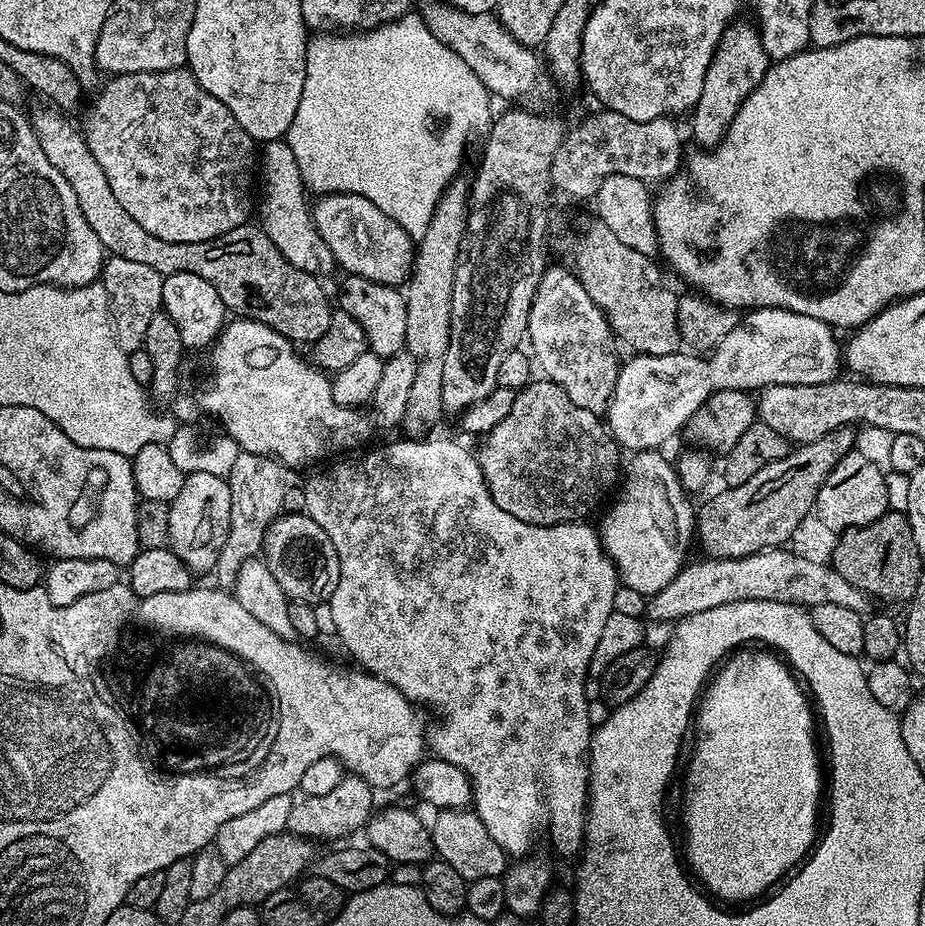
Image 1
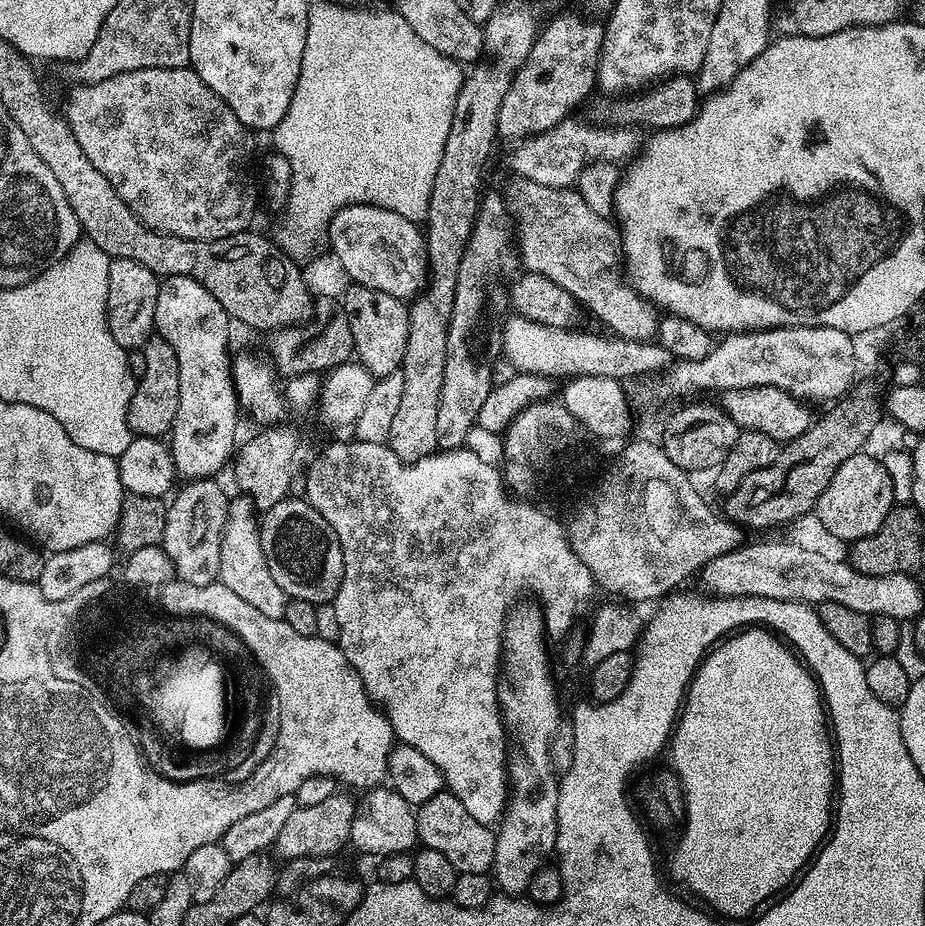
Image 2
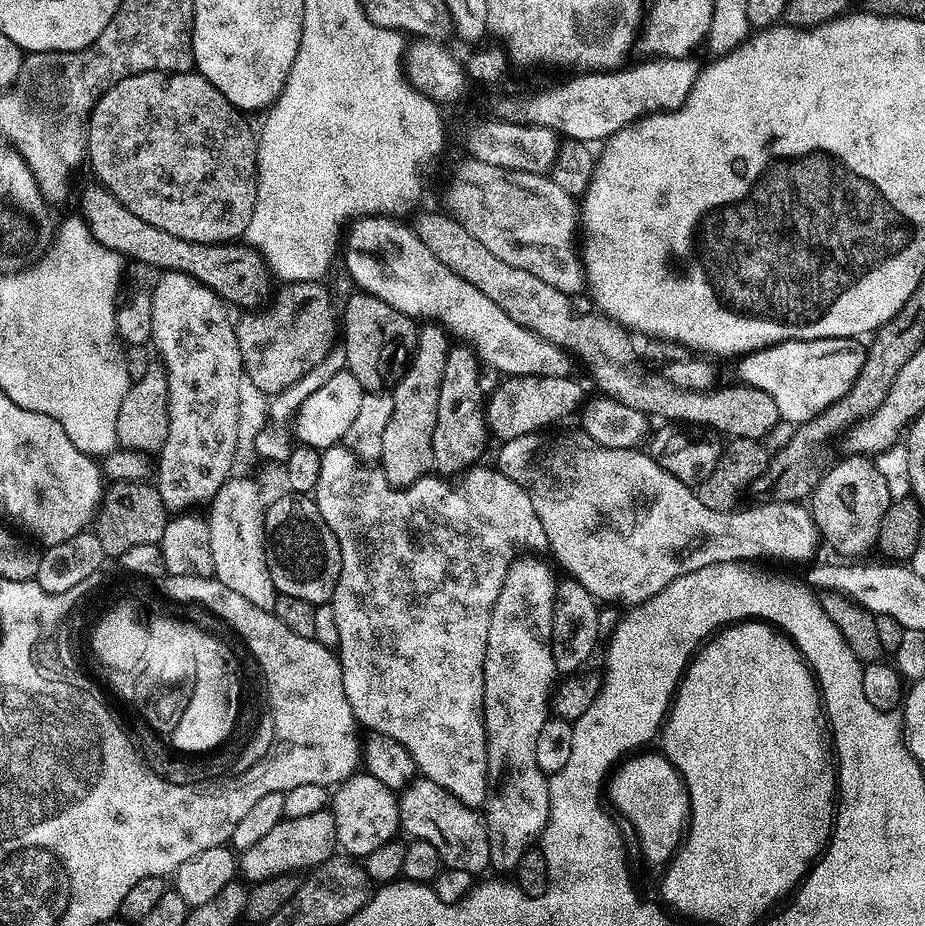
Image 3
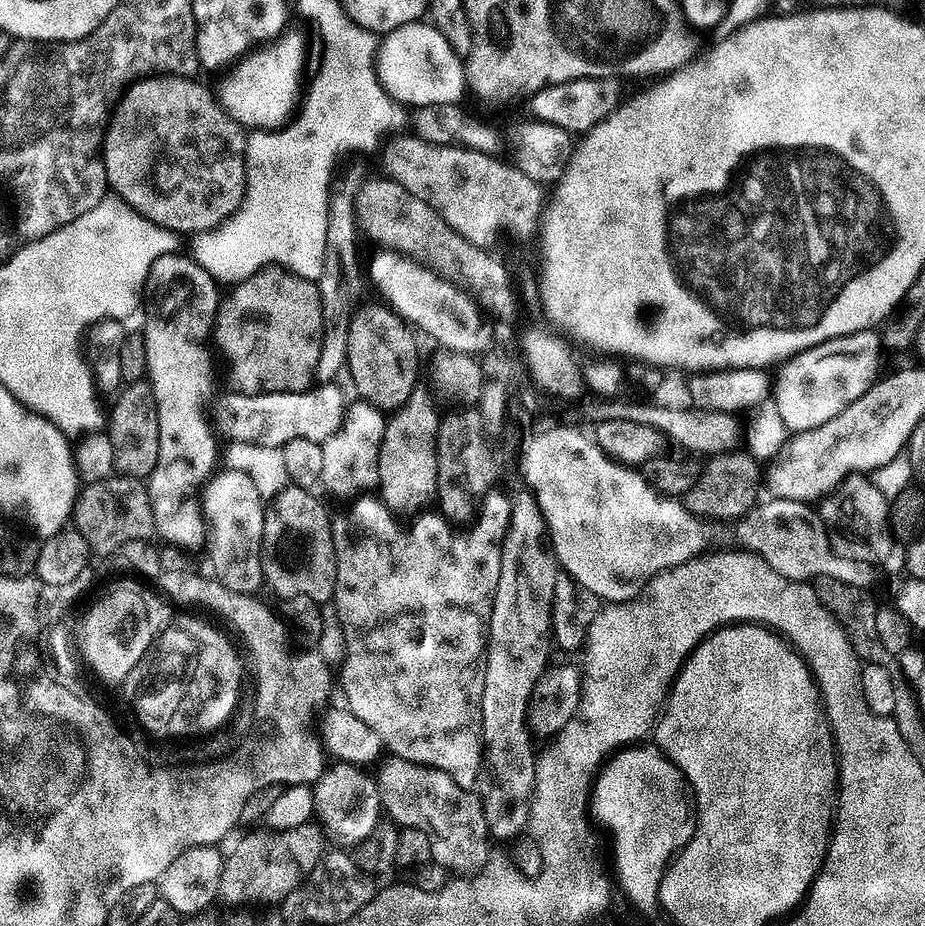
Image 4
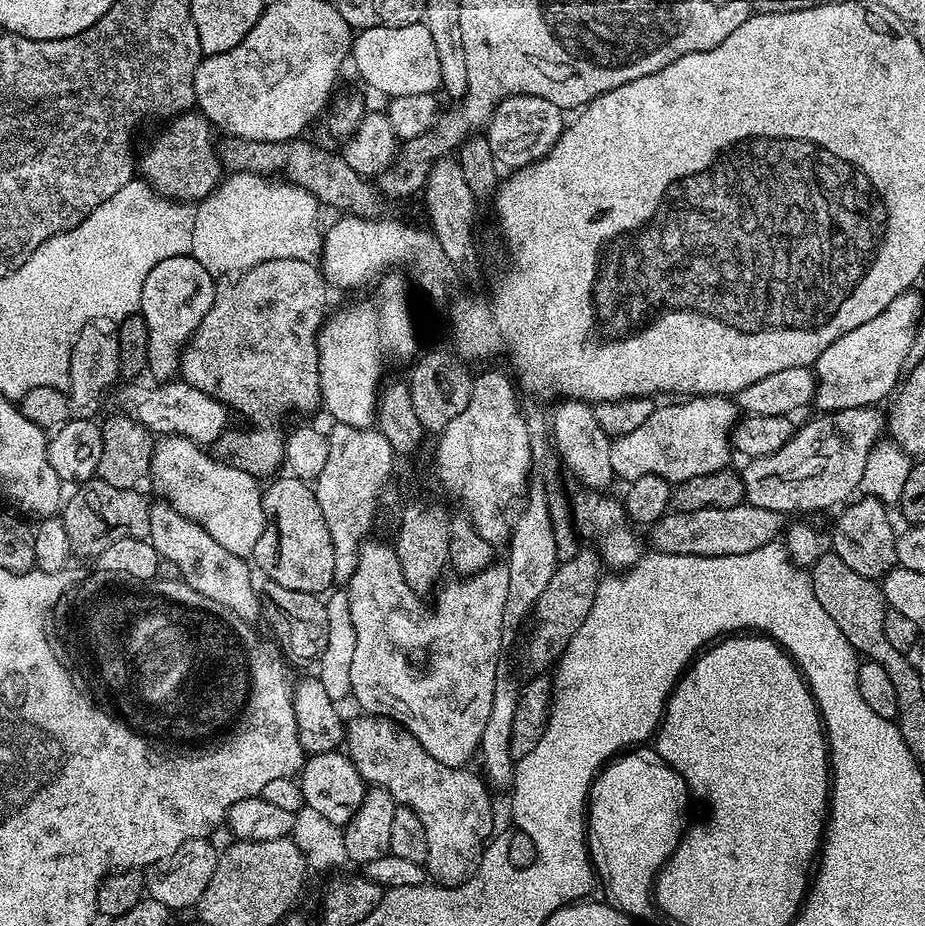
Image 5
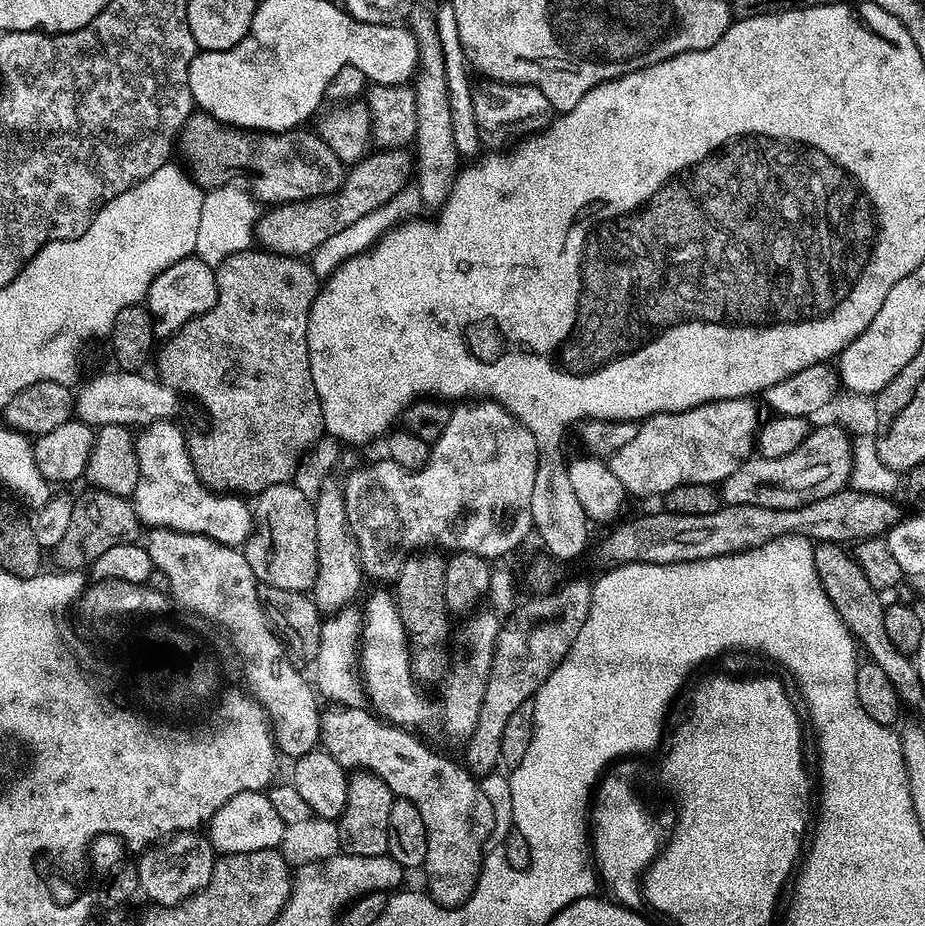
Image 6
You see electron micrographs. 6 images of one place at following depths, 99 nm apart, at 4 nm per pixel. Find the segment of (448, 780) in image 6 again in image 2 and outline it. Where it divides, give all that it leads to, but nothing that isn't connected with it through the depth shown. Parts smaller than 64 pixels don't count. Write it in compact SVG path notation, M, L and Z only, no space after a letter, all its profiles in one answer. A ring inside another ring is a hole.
M439 792L425 804L419 805L415 814L416 834L423 847L438 850L438 854L445 856L450 861L450 866L456 868L457 873L491 873L496 841L493 829L482 822L474 822L474 818L466 814L466 806L462 806L462 802L458 802L458 798L451 792Z

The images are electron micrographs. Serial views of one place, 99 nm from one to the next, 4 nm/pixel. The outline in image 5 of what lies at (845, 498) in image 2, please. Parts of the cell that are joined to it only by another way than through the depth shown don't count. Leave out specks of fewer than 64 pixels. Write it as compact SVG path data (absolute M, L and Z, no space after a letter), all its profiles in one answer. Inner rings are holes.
M867 495L859 499L853 499L843 509L845 512L841 514L840 521L832 528L830 548L838 558L842 558L842 562L846 562L846 566L850 566L850 570L871 580L879 581L892 568L897 567L896 537L898 532L897 529L892 529L892 520L888 517L889 509L882 501Z

